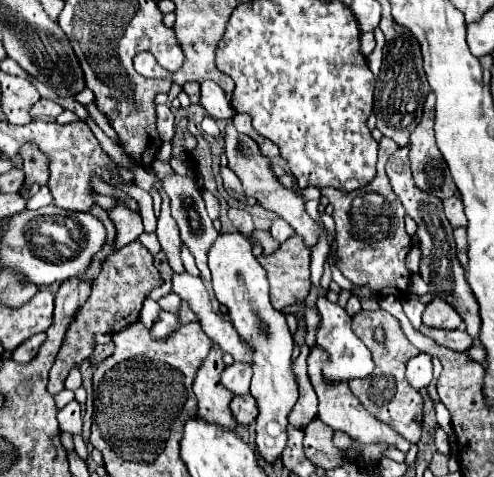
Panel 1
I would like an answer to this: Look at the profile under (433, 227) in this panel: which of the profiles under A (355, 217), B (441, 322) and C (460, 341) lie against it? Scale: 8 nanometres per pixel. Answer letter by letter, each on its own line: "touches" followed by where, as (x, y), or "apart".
A: touches (391, 185)
B: touches (452, 307)
C: touches (468, 334)

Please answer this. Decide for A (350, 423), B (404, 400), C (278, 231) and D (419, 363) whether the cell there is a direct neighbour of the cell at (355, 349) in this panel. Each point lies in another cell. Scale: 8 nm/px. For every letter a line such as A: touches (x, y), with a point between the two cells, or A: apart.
A: touches (323, 364)
B: touches (365, 346)
C: apart
D: apart

